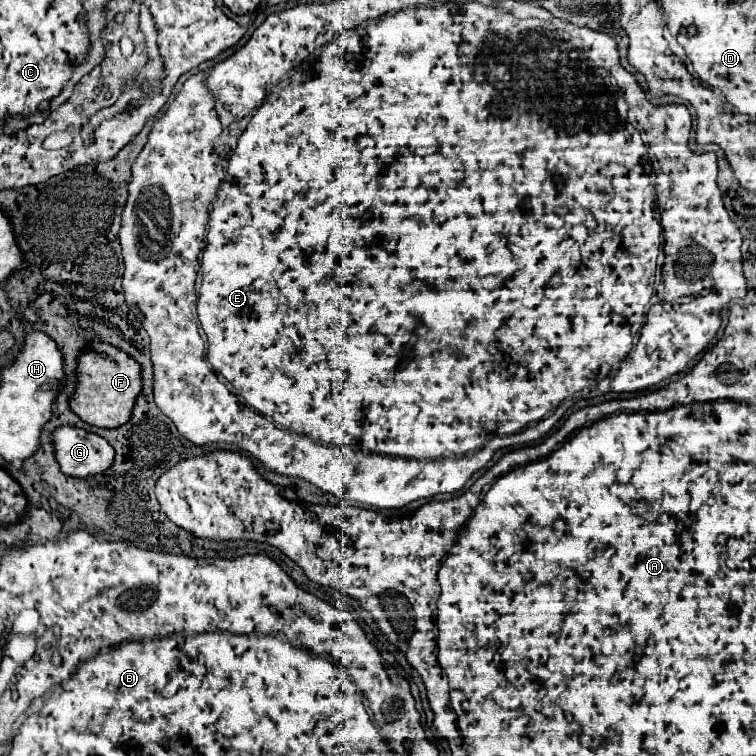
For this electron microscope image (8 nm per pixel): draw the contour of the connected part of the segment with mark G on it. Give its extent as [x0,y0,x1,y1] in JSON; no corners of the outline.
[53,426,115,478]

